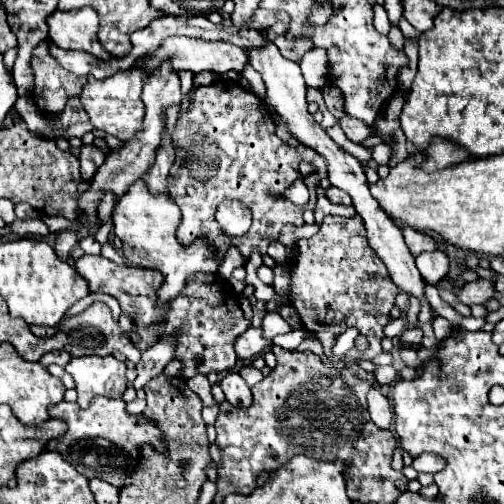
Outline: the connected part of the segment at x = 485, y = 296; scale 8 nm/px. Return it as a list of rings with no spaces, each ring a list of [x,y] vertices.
[[[476,278],[474,282],[464,284],[464,288],[460,290],[458,298],[464,304],[484,304],[486,300],[490,300],[494,296],[494,280],[492,278]]]

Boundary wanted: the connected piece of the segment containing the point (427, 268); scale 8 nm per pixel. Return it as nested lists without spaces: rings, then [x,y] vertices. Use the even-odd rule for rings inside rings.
[[[440,250],[422,252],[416,256],[416,266],[428,284],[438,284],[448,274],[448,256]]]

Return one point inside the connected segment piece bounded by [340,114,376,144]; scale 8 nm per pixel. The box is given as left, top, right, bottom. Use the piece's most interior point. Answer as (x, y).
(356, 130)

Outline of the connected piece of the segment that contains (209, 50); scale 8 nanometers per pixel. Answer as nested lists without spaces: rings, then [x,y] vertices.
[[[172,36],[172,38],[166,38],[164,44],[156,50],[156,54],[152,58],[146,60],[146,66],[140,66],[144,72],[152,72],[164,58],[172,60],[172,66],[174,70],[190,70],[194,74],[198,72],[214,72],[214,74],[226,74],[230,70],[242,74],[246,64],[248,64],[248,54],[246,50],[238,48],[238,46],[232,46],[232,44],[226,44],[226,42],[206,42],[206,40],[196,40],[196,38],[184,38],[184,36]]]

